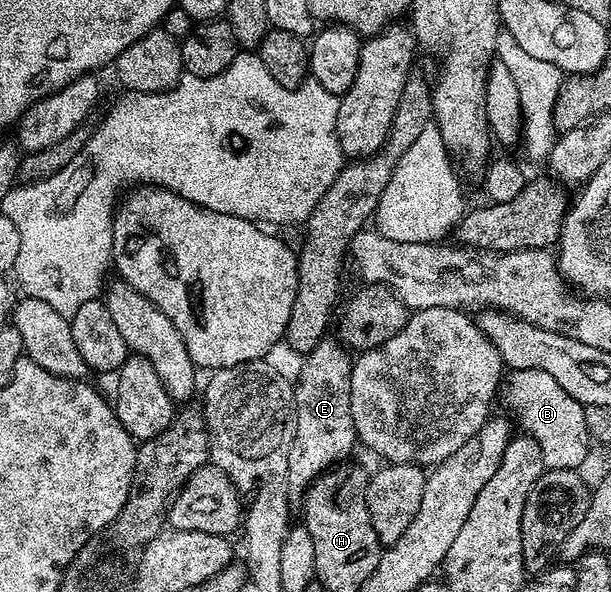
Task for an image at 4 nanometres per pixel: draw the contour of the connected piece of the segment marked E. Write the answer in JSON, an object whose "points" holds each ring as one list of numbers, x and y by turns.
{"points":[[324,338,312,352,306,353,295,390,295,433,289,450,287,495,292,501,302,501,312,482,327,471,342,464,354,448,357,437,351,409,352,357,338,339]]}

